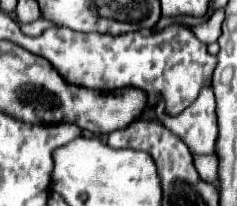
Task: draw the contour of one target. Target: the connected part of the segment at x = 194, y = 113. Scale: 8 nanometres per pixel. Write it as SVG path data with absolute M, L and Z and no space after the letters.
M204 86L194 104L190 104L182 114L170 116L165 113L162 100L155 107L155 113L162 124L178 134L190 152L194 154L210 154L216 148L218 138L218 118L216 118L216 102L212 86Z

